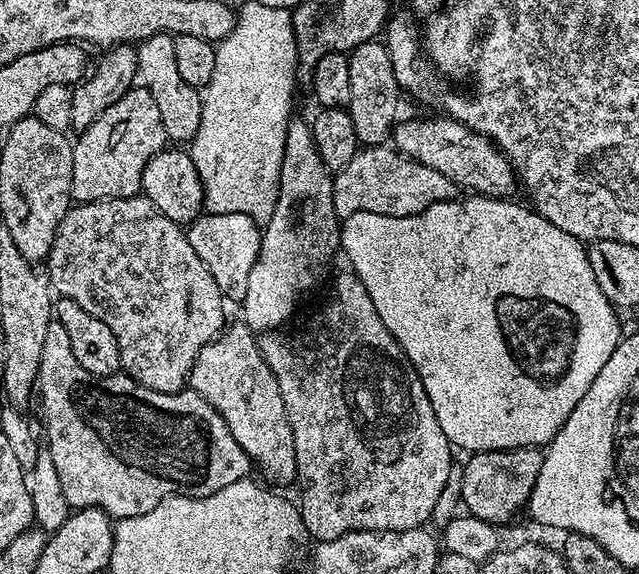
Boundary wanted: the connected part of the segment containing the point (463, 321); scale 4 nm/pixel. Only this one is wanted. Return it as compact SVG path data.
M483 196L483 233L467 233L459 225L459 217L443 217L443 225L419 225L419 213L409 215L411 225L401 223L403 241L411 241L411 233L419 233L419 241L435 241L435 257L443 257L443 249L451 249L451 265L467 265L467 273L451 273L451 281L429 281L429 283L407 283L409 293L429 293L435 297L435 315L419 313L419 321L390 319L391 333L398 339L399 345L407 353L419 372L423 386L433 403L437 421L441 429L451 440L452 446L468 449L468 454L489 452L490 449L517 449L527 446L546 447L559 434L560 429L578 408L586 393L590 392L598 375L609 363L621 340L619 317L611 306L609 298L603 294L599 281L595 278L595 269L587 258L587 249L582 240L566 233L553 223L546 221L534 208L514 205L511 199L496 199Z

